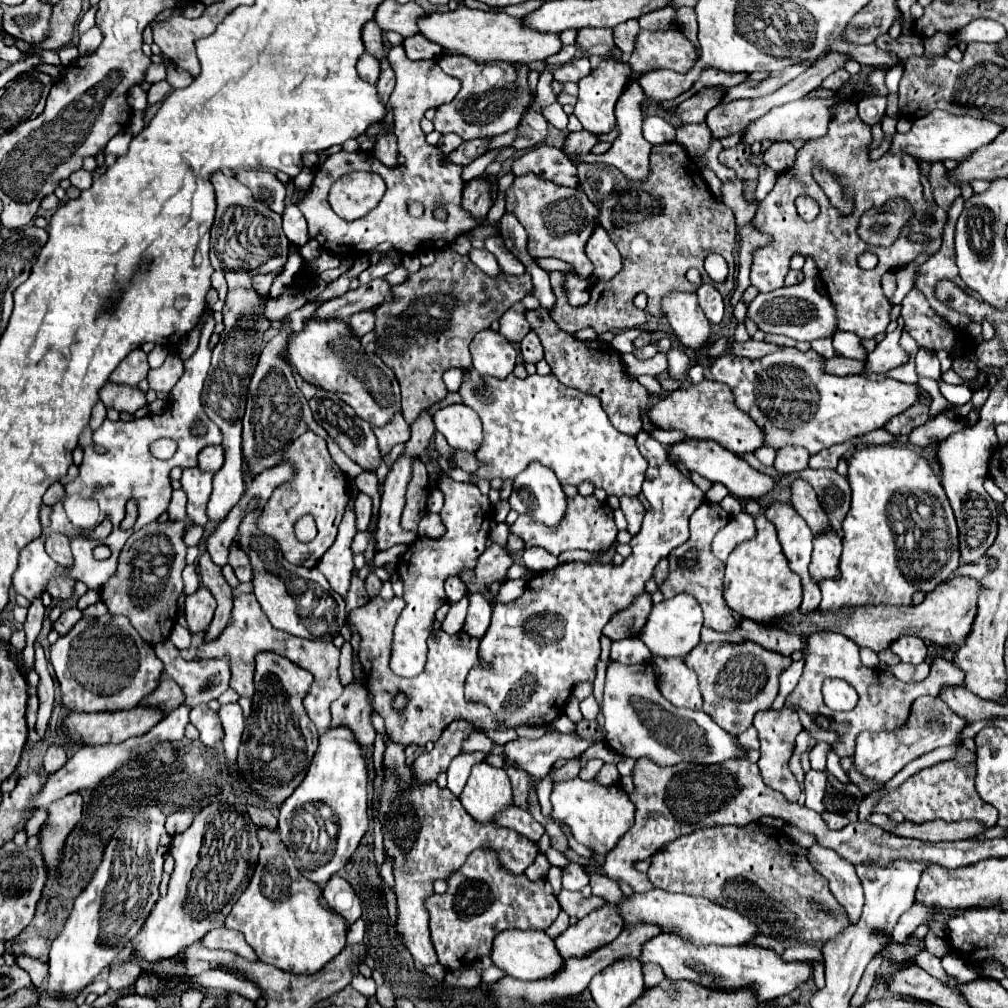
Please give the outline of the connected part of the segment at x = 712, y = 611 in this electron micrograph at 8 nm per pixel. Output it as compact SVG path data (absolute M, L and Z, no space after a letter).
M704 501L690 517L690 539L686 543L682 543L678 549L670 551L670 575L668 579L660 585L660 591L666 599L678 595L678 593L688 593L692 595L698 605L704 611L704 625L712 627L714 631L724 631L724 633L732 633L736 631L740 617L738 613L734 613L730 607L726 607L726 603L722 601L722 581L724 581L724 563L714 557L710 545L714 535L728 523L728 513L718 505L718 503L710 503Z

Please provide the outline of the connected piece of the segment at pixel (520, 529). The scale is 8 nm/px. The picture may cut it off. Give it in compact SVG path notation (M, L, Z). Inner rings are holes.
M576 495L574 499L568 499L568 513L562 519L562 525L558 529L546 529L538 525L536 521L530 521L530 517L518 517L516 523L510 525L510 531L520 535L526 543L526 547L538 545L550 551L552 555L560 555L566 549L586 549L586 551L606 551L618 535L618 529L614 525L614 511L608 503L600 503L594 495L582 497Z

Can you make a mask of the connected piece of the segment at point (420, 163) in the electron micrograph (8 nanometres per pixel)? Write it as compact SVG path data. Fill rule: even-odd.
M402 45L392 47L386 59L396 73L396 87L390 97L390 105L396 109L394 133L398 137L398 151L400 151L400 155L404 155L406 163L388 167L388 165L382 165L382 161L378 161L368 151L348 153L348 151L340 149L338 153L328 155L326 161L320 167L316 167L310 189L296 203L308 221L310 237L316 239L322 245L322 249L328 249L330 253L336 253L340 257L342 255L354 257L358 253L378 249L380 243L390 243L392 249L396 249L400 253L408 253L408 255L414 255L414 253L418 255L428 249L438 251L438 249L450 245L462 233L478 227L478 219L462 207L462 189L464 189L462 165L448 161L448 155L438 145L428 145L426 135L420 129L420 119L424 117L426 109L452 101L458 95L462 83L458 81L458 77L446 75L434 59L410 61L406 57ZM354 171L382 173L382 179L386 183L386 193L380 199L380 203L366 217L360 217L356 221L344 221L332 211L332 207L328 203L328 191L330 191L332 183L338 181L344 173L354 173ZM410 199L424 203L426 209L420 219L414 219L408 215ZM434 201L448 203L448 221L438 221L434 217L434 213L432 213Z

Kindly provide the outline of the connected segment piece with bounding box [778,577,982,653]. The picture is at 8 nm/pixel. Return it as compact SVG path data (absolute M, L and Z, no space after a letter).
M954 577L950 581L940 583L932 593L926 595L926 599L916 607L910 605L906 609L902 607L870 607L870 609L854 609L852 619L848 623L840 623L834 615L822 615L822 613L810 613L802 615L800 611L786 621L786 625L778 625L780 629L796 635L814 633L814 631L838 631L846 637L850 637L860 647L870 647L872 651L880 653L884 651L890 641L898 639L902 633L918 635L922 639L930 639L932 643L940 647L954 647L962 645L966 637L972 633L972 625L978 611L978 593L982 591L982 585L976 579L970 577Z

